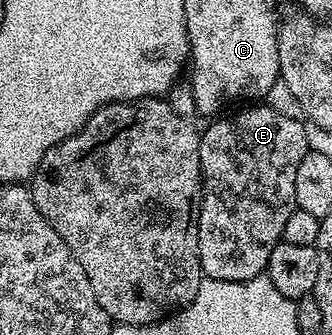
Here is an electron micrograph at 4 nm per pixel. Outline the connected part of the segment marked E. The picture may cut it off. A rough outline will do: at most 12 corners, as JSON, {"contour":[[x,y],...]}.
{"contour":[[268,106],[199,137],[203,275],[267,271],[295,211],[302,119]]}

